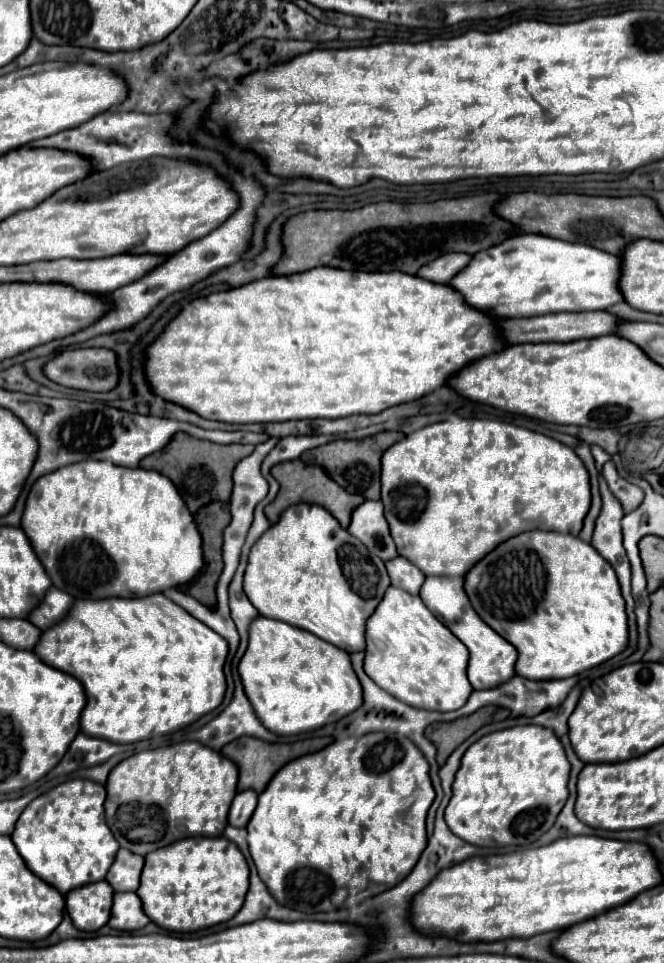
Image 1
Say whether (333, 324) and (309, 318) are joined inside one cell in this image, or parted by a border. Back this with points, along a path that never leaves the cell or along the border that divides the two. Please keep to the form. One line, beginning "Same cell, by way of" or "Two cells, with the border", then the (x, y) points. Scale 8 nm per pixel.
Same cell, by way of (322, 316)

